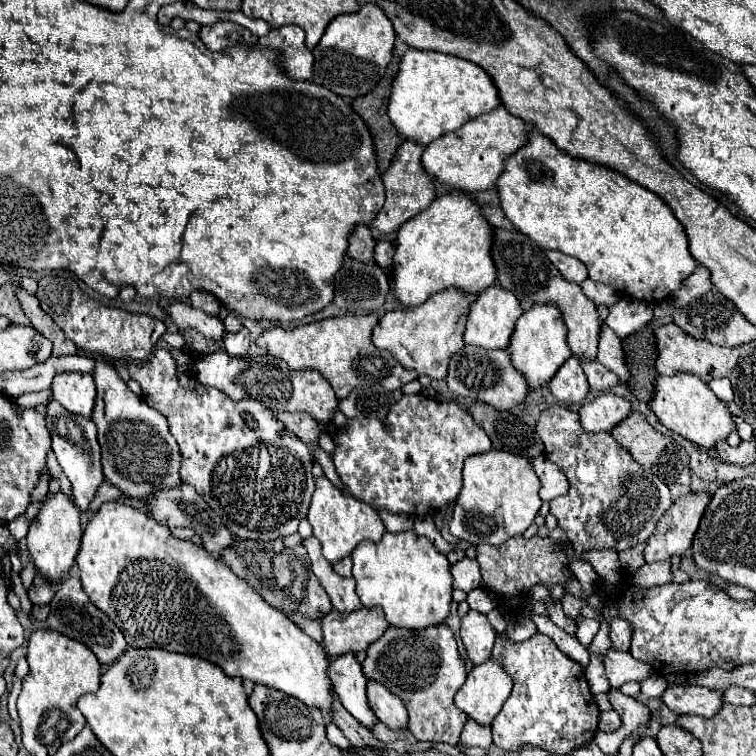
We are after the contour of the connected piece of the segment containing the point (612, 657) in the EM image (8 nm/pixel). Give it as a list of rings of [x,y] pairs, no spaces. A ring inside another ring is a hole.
[[[609,649],[603,657],[605,661],[605,669],[607,669],[607,679],[611,683],[613,691],[619,691],[621,685],[629,683],[629,681],[643,681],[653,673],[653,667],[649,667],[649,663],[641,663],[637,659],[633,659],[633,655],[629,655],[629,651],[617,651],[617,649]]]

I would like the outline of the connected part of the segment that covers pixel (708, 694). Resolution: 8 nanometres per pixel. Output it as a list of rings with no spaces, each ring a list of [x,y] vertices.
[[[673,683],[665,689],[661,695],[663,705],[669,707],[675,715],[701,715],[701,717],[713,717],[721,709],[721,693],[711,691],[701,685],[693,683]]]

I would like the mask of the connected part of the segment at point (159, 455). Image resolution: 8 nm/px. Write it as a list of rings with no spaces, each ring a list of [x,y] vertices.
[[[97,359],[93,379],[97,385],[97,403],[91,421],[97,425],[105,479],[135,499],[143,499],[153,487],[179,487],[183,483],[179,477],[181,451],[169,433],[167,419],[131,393],[109,363]]]

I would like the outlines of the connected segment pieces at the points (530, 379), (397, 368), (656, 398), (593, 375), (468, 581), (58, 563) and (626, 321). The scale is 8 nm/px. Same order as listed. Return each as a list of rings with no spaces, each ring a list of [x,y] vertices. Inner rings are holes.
[[[533,305],[517,319],[507,351],[511,355],[513,367],[521,371],[521,375],[525,375],[525,381],[529,383],[531,391],[547,387],[549,379],[553,379],[565,359],[571,357],[571,349],[565,343],[565,325],[561,319],[561,311],[555,305]]]
[[[345,315],[323,319],[311,325],[295,329],[269,329],[257,337],[257,347],[265,349],[269,355],[285,359],[287,365],[295,371],[319,371],[329,385],[333,387],[337,399],[345,399],[355,387],[363,385],[381,385],[389,391],[401,389],[405,383],[417,379],[415,371],[403,369],[387,351],[379,351],[371,343],[371,331],[377,325],[377,315]]]
[[[679,371],[677,375],[671,375],[671,377],[657,375],[653,399],[649,401],[649,407],[663,427],[667,427],[671,433],[677,433],[693,441],[703,449],[711,449],[715,441],[727,439],[727,435],[735,431],[731,413],[725,407],[725,403],[719,401],[715,393],[709,389],[709,385],[703,383],[699,377],[695,377],[693,373]]]
[[[577,357],[577,359],[579,359],[579,363],[581,363],[581,367],[587,375],[587,381],[589,381],[591,389],[607,391],[607,389],[611,389],[613,385],[619,383],[619,377],[613,371],[605,369],[599,361],[589,361],[589,359],[581,359],[581,357]]]
[[[461,559],[451,567],[453,587],[461,591],[473,591],[481,585],[481,569],[475,559]]]
[[[57,493],[55,497],[47,497],[39,517],[29,525],[29,533],[27,533],[27,549],[37,573],[49,579],[51,583],[61,581],[75,565],[81,537],[83,537],[83,529],[81,529],[79,509],[75,507],[75,503],[67,499],[63,493]]]
[[[621,299],[613,307],[609,307],[609,315],[605,323],[619,335],[627,337],[641,327],[647,327],[653,319],[653,305],[637,299]]]

